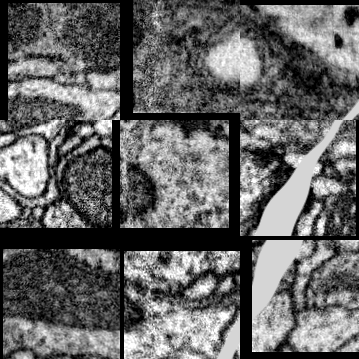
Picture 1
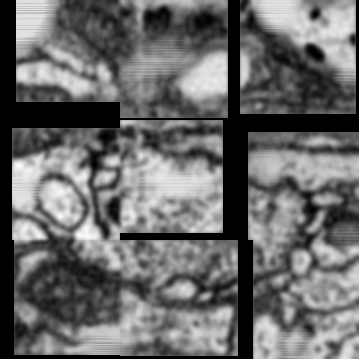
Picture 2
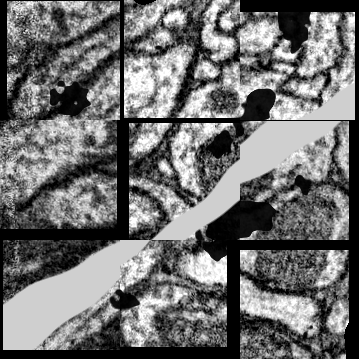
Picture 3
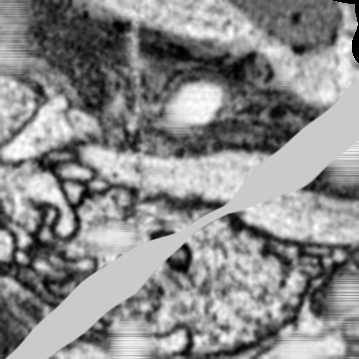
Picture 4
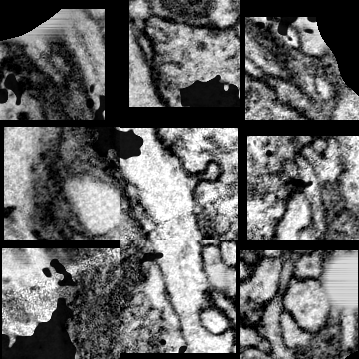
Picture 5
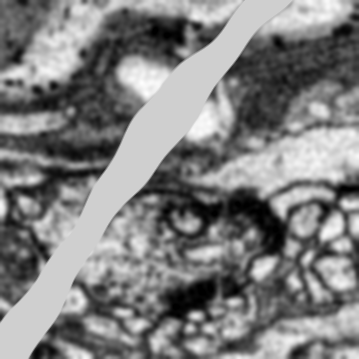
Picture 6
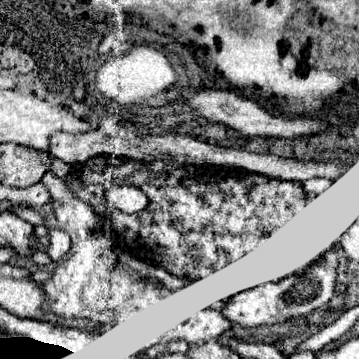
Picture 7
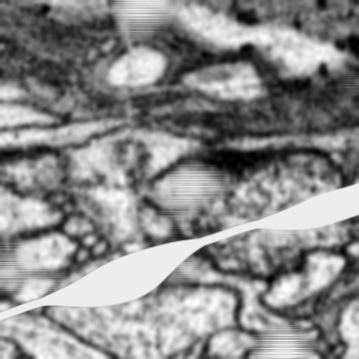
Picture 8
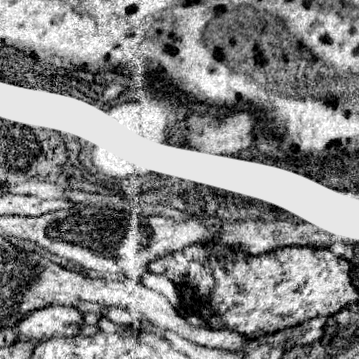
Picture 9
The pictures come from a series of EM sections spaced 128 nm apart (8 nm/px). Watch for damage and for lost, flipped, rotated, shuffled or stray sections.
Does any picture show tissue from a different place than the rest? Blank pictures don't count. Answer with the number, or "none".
3

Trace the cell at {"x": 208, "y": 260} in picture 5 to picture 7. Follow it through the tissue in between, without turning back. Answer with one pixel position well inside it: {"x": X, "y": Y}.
{"x": 60, "y": 192}

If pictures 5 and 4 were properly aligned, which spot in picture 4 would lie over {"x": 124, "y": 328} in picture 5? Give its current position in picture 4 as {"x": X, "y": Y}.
{"x": 45, "y": 70}

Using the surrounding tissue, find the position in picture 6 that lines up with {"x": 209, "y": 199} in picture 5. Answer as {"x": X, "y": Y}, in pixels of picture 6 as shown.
{"x": 222, "y": 222}

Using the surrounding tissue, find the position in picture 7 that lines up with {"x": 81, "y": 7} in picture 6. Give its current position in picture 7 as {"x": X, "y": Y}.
{"x": 231, "y": 1}

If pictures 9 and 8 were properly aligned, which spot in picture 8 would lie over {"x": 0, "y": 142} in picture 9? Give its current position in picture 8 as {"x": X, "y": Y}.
{"x": 0, "y": 76}

